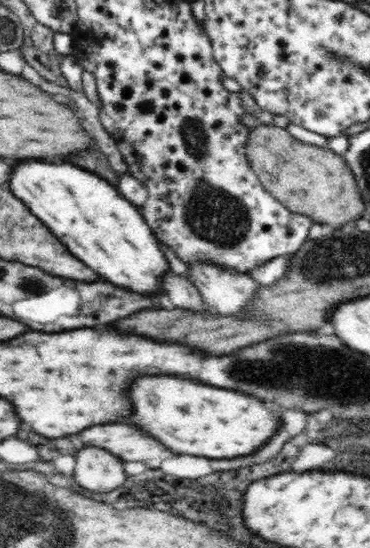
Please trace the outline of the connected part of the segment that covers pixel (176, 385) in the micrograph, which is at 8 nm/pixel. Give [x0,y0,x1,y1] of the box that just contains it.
[127,377,281,459]

